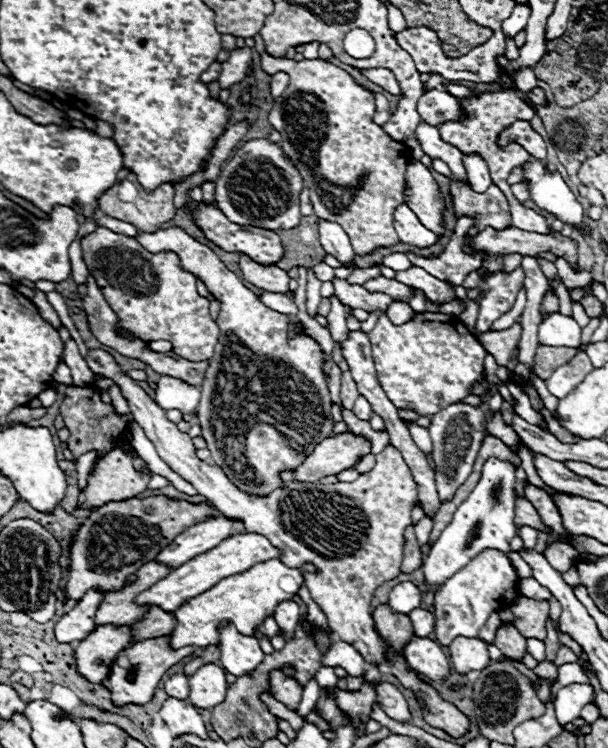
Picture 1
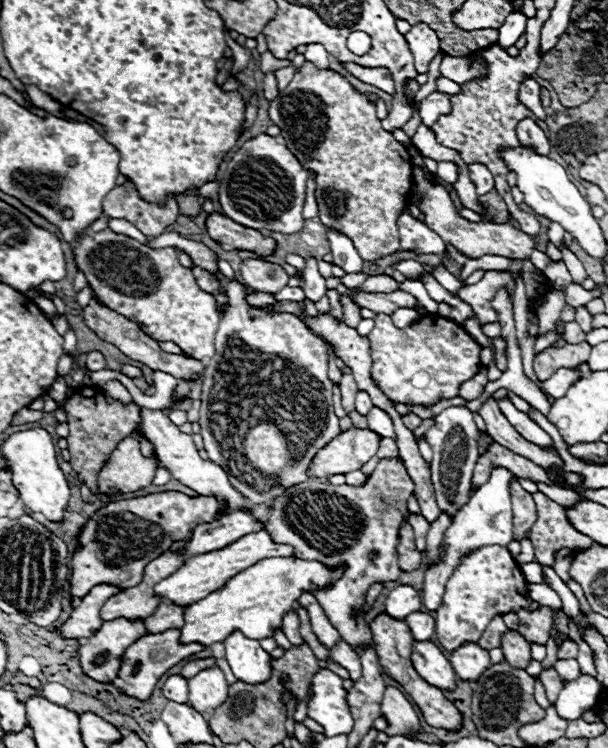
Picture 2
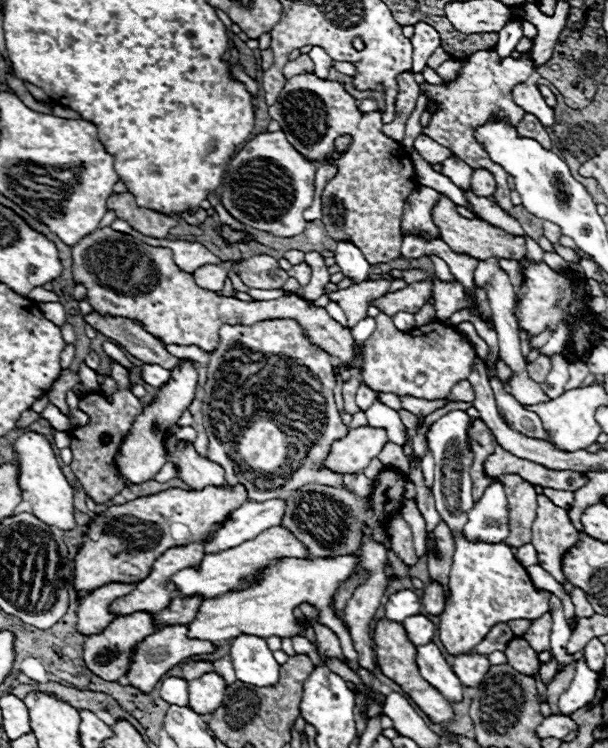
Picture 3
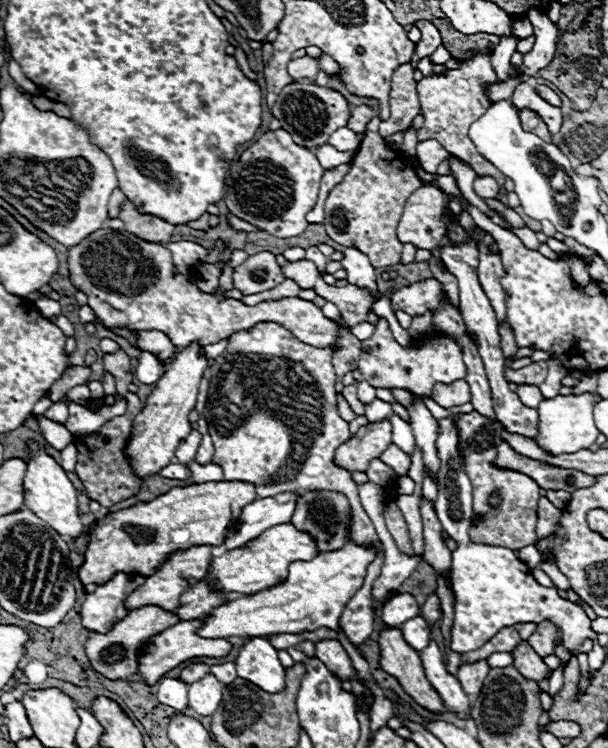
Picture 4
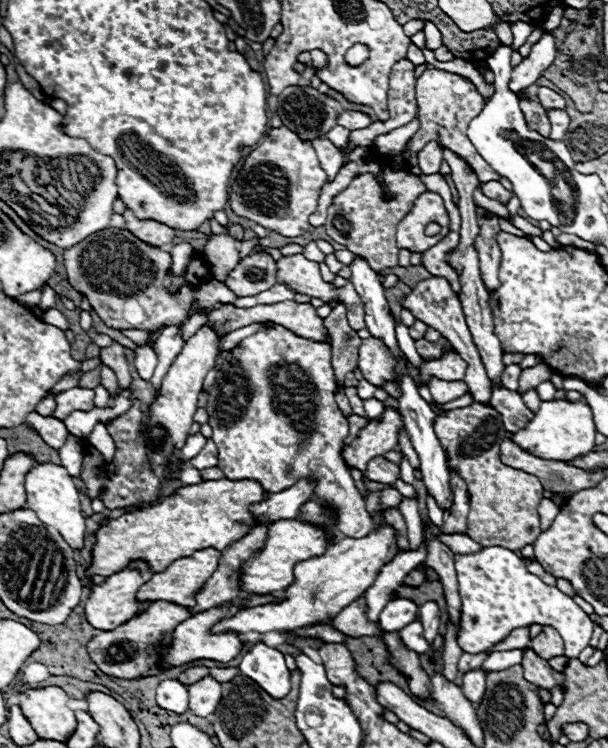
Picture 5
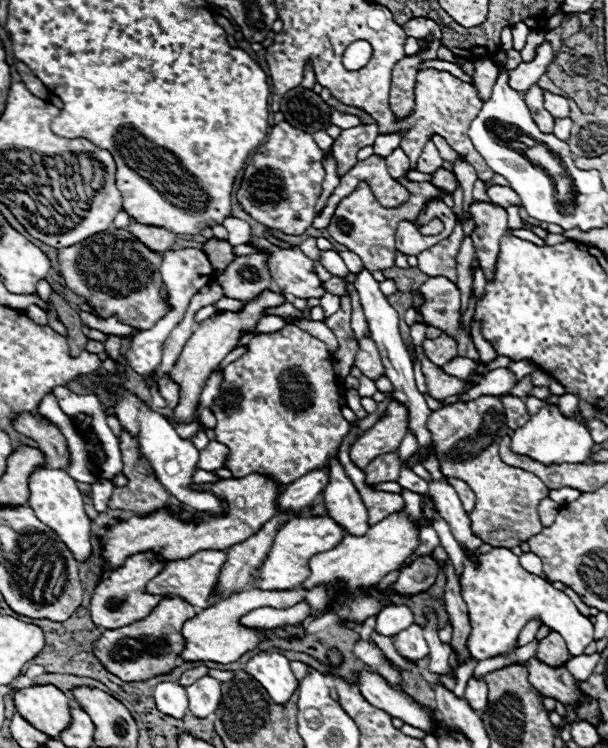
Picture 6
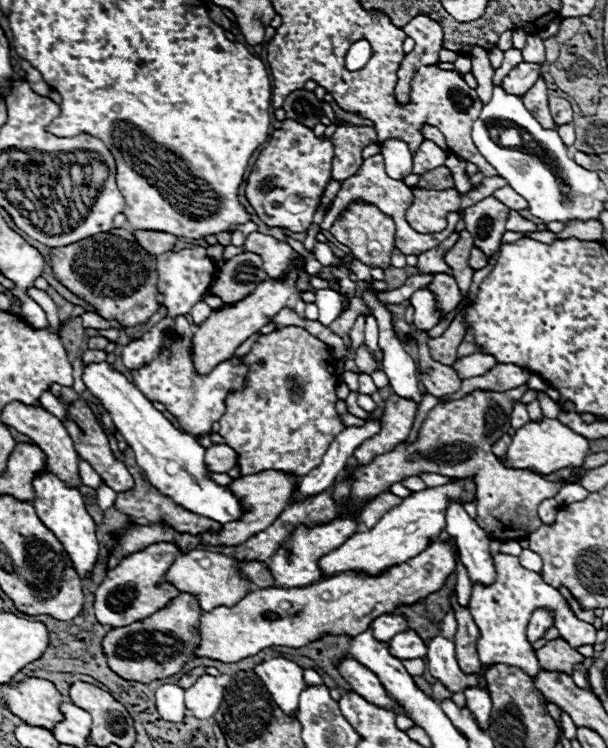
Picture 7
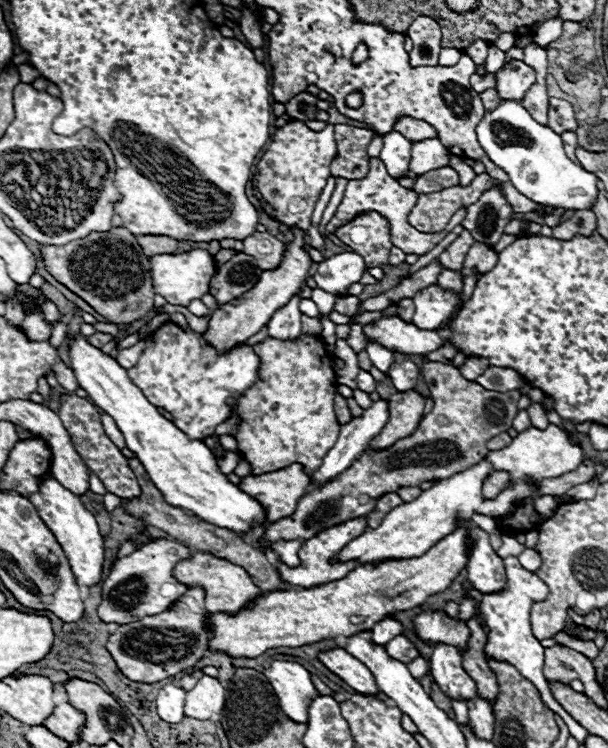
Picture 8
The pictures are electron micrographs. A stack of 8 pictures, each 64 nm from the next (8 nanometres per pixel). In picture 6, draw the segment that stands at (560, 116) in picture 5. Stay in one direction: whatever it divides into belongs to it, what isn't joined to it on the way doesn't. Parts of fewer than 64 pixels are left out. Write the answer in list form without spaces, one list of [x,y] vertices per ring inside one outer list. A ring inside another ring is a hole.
[[[564,118],[564,120],[556,120],[556,126],[554,126],[554,134],[558,138],[562,138],[564,142],[568,142],[570,138],[570,130],[572,130],[572,120],[570,118]]]

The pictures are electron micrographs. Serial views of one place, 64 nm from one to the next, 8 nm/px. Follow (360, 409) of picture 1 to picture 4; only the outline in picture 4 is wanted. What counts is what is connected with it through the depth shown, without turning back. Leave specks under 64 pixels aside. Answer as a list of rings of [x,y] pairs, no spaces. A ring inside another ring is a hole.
[[[362,380],[362,382],[358,384],[358,400],[360,400],[362,404],[368,404],[368,402],[372,402],[374,398],[376,398],[376,388]]]

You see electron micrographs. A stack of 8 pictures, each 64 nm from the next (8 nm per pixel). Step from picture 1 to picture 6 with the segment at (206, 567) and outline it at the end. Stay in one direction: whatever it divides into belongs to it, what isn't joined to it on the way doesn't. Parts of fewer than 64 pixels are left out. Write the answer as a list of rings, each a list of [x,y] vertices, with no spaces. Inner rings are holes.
[[[294,518],[280,528],[266,562],[256,570],[254,584],[262,590],[290,590],[300,586],[310,576],[310,558],[338,546],[346,536],[346,528],[332,518]]]

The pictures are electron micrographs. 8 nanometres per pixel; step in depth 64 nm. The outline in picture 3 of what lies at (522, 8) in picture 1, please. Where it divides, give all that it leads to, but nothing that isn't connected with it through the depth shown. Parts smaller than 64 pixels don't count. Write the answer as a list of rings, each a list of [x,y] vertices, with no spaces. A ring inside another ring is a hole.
[[[512,18],[512,20],[502,28],[502,32],[498,32],[498,34],[500,34],[500,40],[498,40],[498,44],[496,44],[494,50],[498,50],[498,56],[500,56],[500,58],[506,58],[506,56],[510,56],[510,52],[516,48],[518,40],[522,38],[520,20]]]

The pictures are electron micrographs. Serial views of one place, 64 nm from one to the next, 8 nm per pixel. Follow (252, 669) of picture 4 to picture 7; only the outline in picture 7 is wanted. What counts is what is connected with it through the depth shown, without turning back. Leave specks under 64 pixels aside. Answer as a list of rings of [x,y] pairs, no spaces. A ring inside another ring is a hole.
[[[272,658],[258,664],[254,672],[262,678],[262,682],[266,682],[266,688],[276,704],[286,714],[298,716],[298,696],[304,688],[308,688],[304,670],[286,658]]]

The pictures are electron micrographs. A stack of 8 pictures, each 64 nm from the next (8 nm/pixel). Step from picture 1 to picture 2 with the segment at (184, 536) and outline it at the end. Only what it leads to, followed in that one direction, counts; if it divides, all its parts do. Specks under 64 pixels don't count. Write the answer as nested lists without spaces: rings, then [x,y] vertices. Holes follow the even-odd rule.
[[[232,510],[212,524],[200,524],[190,542],[176,542],[172,548],[186,548],[186,554],[206,554],[260,530],[264,530],[264,522],[254,520],[250,510]]]

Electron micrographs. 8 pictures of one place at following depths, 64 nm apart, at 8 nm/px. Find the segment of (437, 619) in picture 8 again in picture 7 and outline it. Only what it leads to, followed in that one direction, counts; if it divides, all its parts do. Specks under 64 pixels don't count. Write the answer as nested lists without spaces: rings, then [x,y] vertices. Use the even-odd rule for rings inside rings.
[[[457,559],[456,561],[455,575],[457,578],[456,591],[458,603],[460,604],[460,606],[468,608],[468,602],[470,602],[470,586],[472,586],[472,583],[468,578],[466,569],[462,564],[461,559]]]

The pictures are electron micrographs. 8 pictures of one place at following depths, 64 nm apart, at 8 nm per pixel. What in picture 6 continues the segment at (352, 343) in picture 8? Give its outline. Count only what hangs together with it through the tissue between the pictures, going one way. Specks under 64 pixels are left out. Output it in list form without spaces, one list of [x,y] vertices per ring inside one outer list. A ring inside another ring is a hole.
[[[352,284],[348,286],[348,292],[350,292],[350,298],[352,298],[352,330],[354,330],[354,338],[360,340],[360,338],[364,338],[368,322],[366,322],[366,316],[362,312],[360,302],[358,302],[358,294],[356,294]]]

